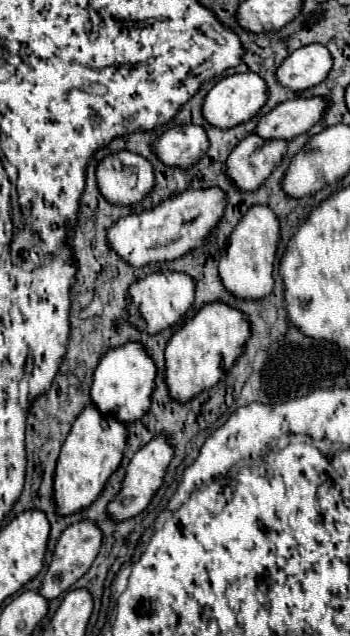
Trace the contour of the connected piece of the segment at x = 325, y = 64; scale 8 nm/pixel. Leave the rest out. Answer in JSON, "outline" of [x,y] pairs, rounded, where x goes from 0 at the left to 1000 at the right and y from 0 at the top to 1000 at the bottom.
{"outline":[[[871,71],[837,80],[786,112],[786,121],[803,137],[831,140],[837,146],[889,140],[934,124],[946,112],[946,83],[923,71]]]}

